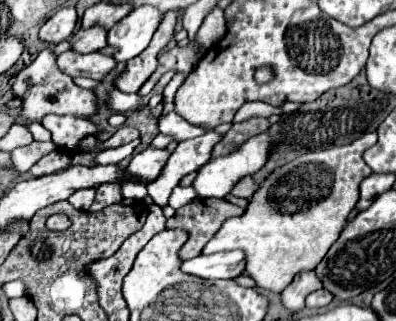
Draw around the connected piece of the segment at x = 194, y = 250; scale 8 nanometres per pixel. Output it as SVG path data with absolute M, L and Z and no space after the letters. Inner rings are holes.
M194 200L180 210L168 220L168 228L184 228L188 230L188 242L180 250L182 260L190 260L202 254L204 246L208 240L220 230L220 226L232 218L232 216L242 216L244 208L230 204L228 200Z

